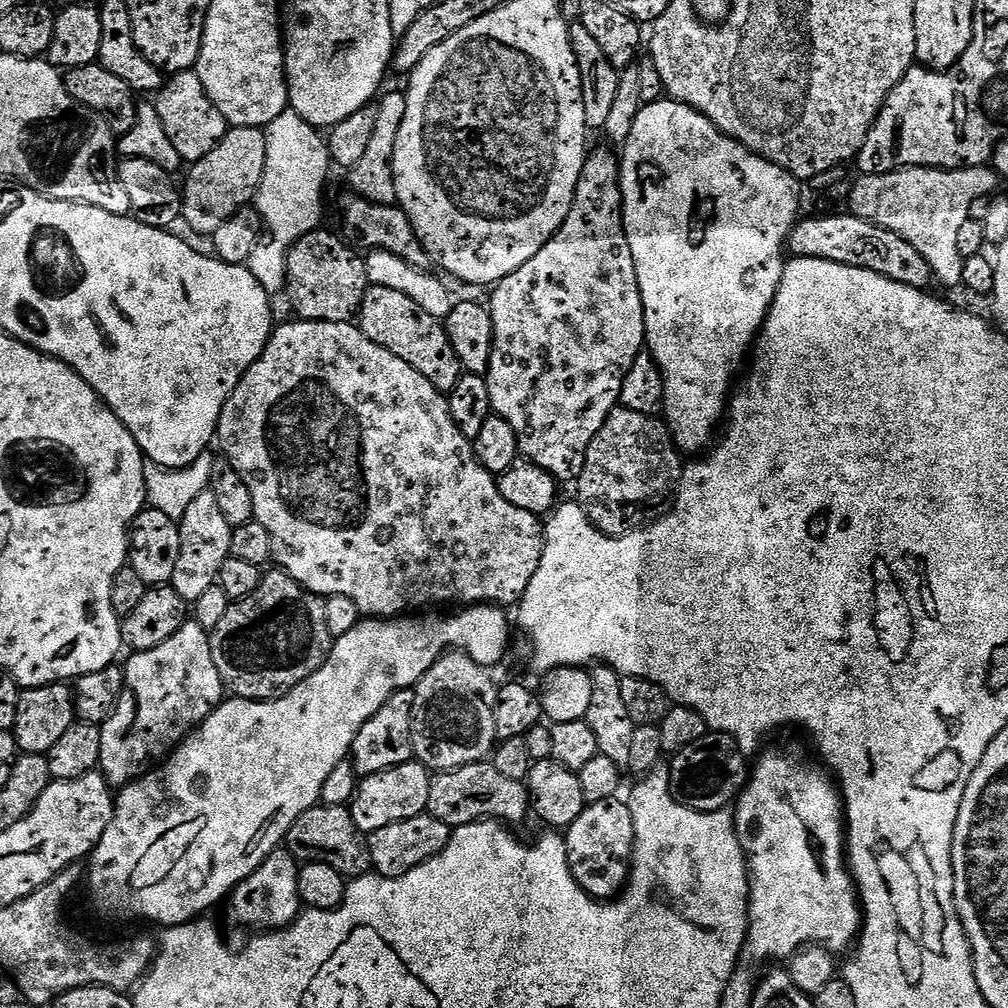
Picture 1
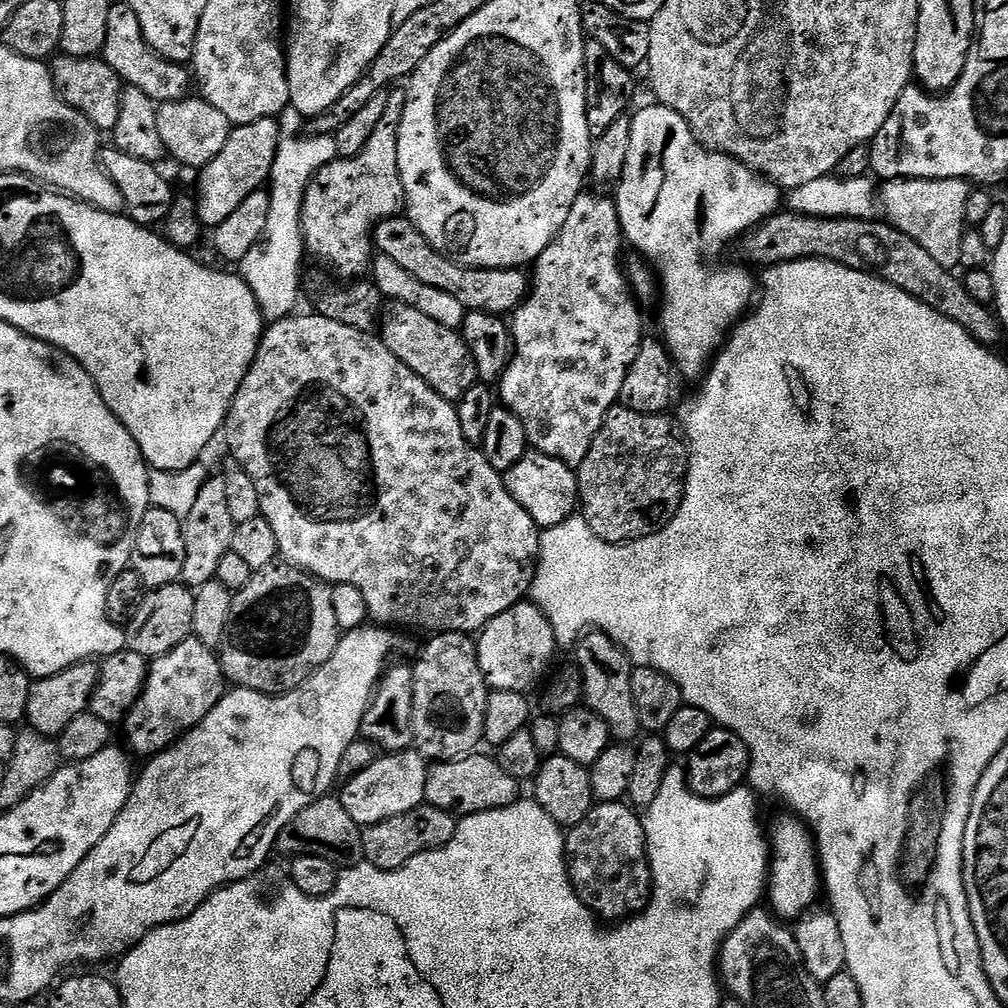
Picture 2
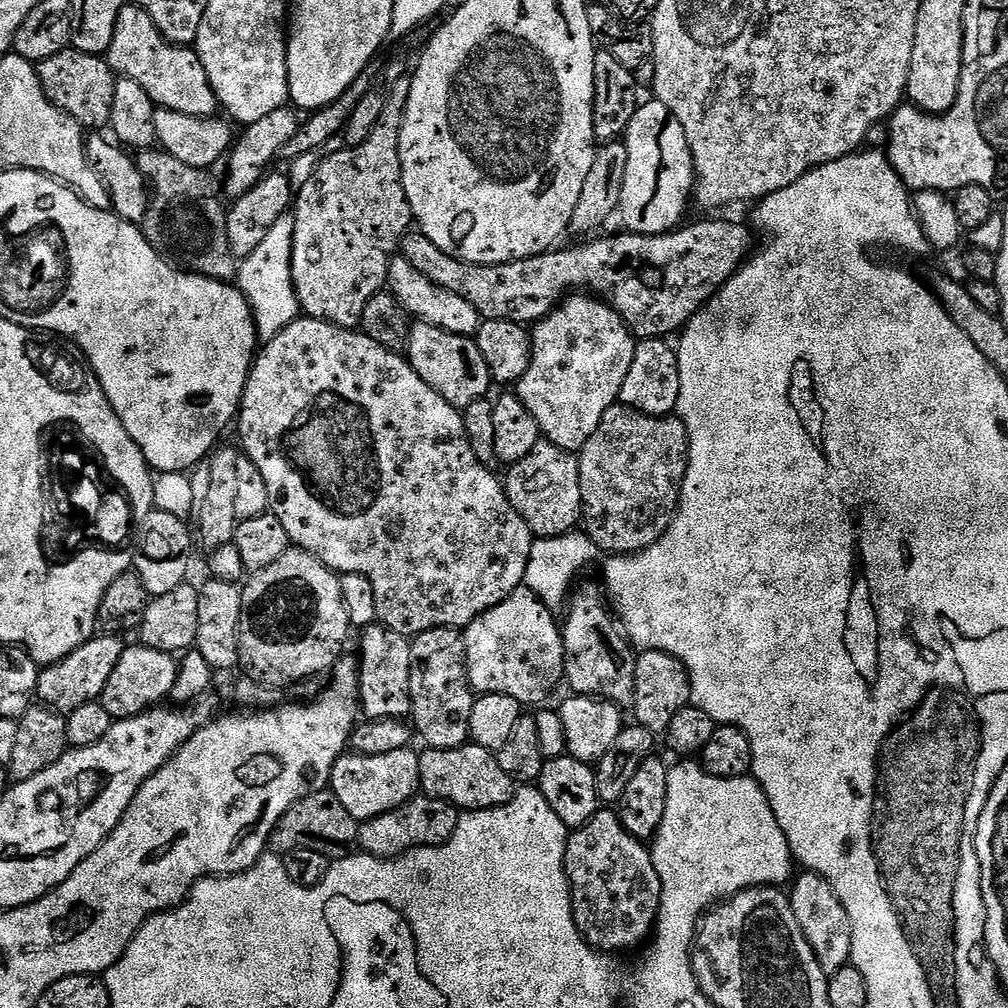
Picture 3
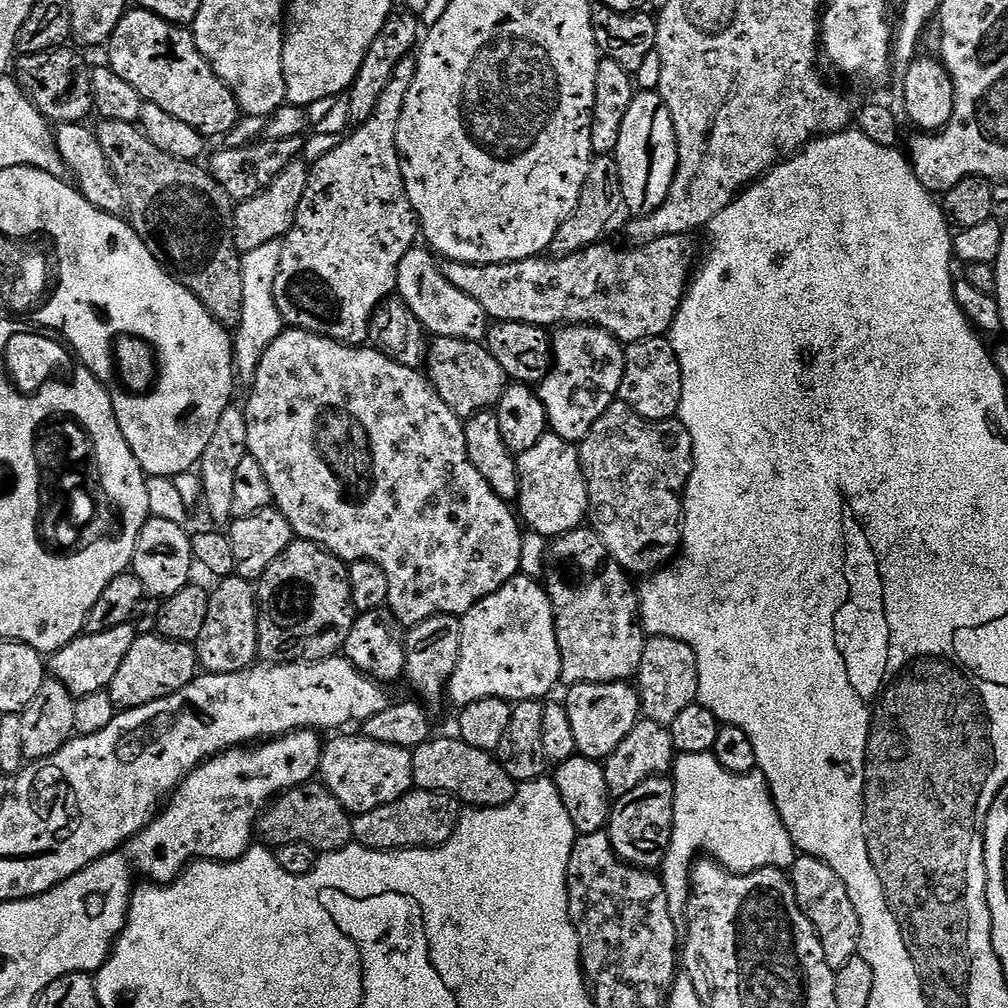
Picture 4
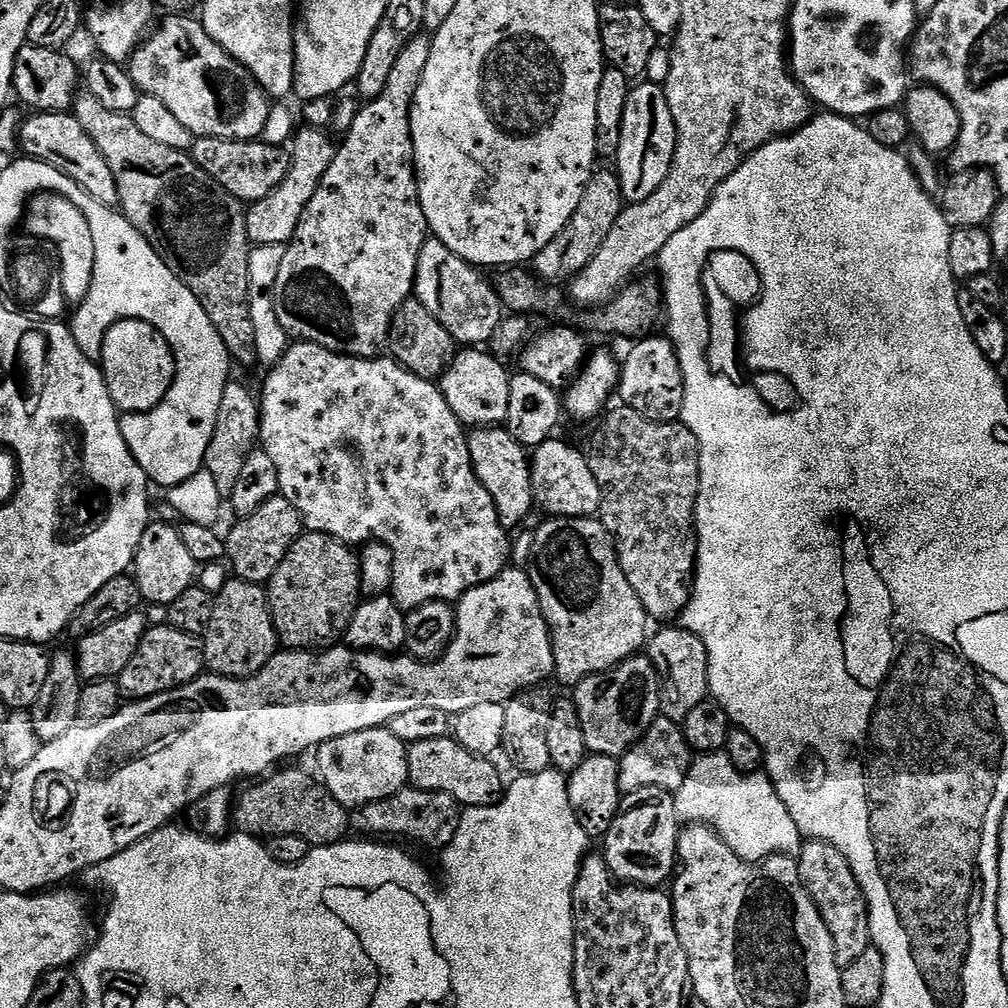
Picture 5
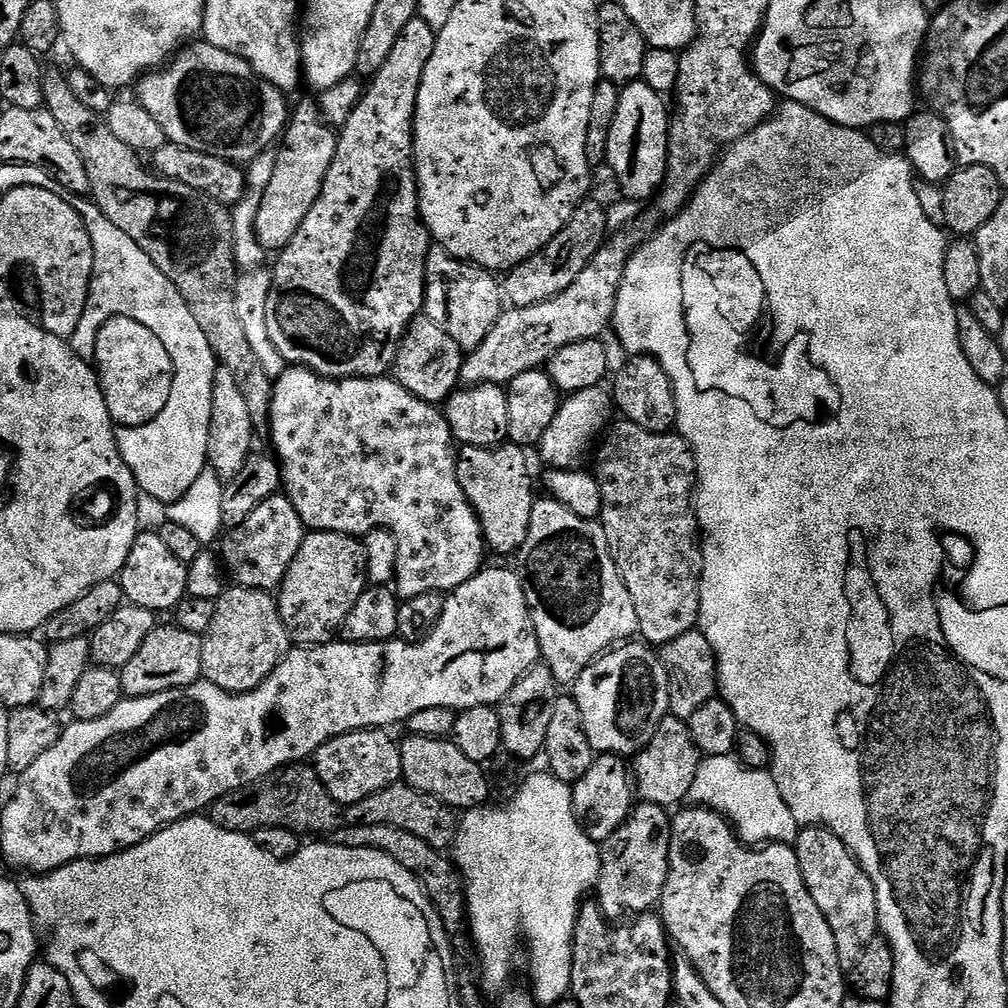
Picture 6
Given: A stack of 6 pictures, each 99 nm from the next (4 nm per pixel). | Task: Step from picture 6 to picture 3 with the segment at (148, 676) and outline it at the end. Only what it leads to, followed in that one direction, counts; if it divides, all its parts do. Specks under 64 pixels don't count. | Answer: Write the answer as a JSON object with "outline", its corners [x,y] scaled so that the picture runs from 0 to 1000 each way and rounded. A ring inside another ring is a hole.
{"outline":[[[138,637],[132,639],[132,643],[131,640],[124,642],[121,653],[117,653],[117,661],[113,661],[109,674],[105,676],[105,685],[101,685],[97,695],[113,716],[140,710],[141,707],[162,699],[173,685],[176,652],[170,647],[144,643]]]}

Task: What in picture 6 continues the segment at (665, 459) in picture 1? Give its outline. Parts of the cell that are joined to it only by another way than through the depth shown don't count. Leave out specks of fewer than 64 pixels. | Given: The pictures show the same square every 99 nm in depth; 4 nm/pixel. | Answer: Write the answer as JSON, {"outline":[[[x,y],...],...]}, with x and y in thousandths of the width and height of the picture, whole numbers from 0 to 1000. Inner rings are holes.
{"outline":[[[616,416],[614,420],[606,422],[594,441],[595,449],[594,444],[590,449],[589,471],[599,495],[593,516],[599,521],[603,545],[621,577],[621,585],[625,585],[625,593],[629,593],[629,605],[635,618],[634,630],[644,640],[658,641],[688,626],[694,617],[698,545],[692,527],[692,509],[688,503],[688,489],[692,483],[690,452],[682,437],[674,431],[637,427],[637,423],[626,421],[621,416]]]}

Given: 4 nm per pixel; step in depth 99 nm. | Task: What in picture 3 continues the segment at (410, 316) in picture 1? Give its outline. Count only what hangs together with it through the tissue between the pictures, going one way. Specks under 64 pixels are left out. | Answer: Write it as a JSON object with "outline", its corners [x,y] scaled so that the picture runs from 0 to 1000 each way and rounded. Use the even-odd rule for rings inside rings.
{"outline":[[[413,319],[408,322],[403,342],[403,356],[409,366],[446,403],[461,406],[470,399],[481,396],[485,392],[484,384],[490,378],[482,363],[482,355],[478,355],[478,347],[474,347],[471,336],[463,333],[448,333],[445,329],[438,329],[428,321]]]}

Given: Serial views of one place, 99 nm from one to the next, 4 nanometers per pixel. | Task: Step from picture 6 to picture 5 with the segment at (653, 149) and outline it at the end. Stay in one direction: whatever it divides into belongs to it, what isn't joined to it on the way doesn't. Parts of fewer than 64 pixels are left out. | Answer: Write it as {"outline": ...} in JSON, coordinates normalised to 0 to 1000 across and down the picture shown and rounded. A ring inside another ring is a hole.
{"outline":[[[636,83],[623,92],[619,119],[615,122],[615,138],[610,144],[609,170],[615,177],[615,190],[623,202],[636,202],[661,181],[661,173],[667,168],[667,154],[671,148],[671,126],[661,101],[658,86],[653,83]]]}

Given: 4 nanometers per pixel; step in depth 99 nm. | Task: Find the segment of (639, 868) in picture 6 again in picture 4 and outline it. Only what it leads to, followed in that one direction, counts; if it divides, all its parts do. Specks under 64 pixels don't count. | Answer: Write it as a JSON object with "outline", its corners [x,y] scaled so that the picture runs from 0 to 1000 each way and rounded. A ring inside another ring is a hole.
{"outline":[[[646,770],[625,788],[610,791],[601,824],[615,853],[640,863],[654,862],[667,834],[669,780],[663,770]]]}

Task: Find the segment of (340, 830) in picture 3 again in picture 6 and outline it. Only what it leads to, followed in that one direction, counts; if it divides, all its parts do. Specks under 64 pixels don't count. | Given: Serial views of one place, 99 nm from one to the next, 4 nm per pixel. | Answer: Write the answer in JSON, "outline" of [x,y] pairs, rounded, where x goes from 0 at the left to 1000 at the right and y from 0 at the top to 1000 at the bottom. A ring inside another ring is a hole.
{"outline":[[[295,756],[287,758],[285,762],[278,762],[262,774],[245,778],[243,782],[237,782],[216,792],[210,797],[208,813],[220,823],[229,825],[249,827],[261,821],[279,821],[294,825],[299,831],[325,831],[329,825],[343,817],[343,806],[335,795],[327,792],[327,784],[319,780],[313,761],[302,756]]]}

